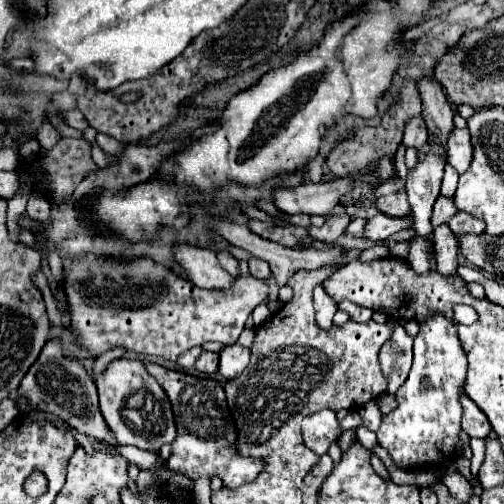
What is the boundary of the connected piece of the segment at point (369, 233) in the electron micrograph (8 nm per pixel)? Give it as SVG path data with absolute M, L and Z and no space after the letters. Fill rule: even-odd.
M377 214L375 218L367 220L365 224L365 238L373 240L373 242L383 242L387 240L387 236L397 234L401 230L407 230L407 226L413 224L413 218L383 218L383 214Z

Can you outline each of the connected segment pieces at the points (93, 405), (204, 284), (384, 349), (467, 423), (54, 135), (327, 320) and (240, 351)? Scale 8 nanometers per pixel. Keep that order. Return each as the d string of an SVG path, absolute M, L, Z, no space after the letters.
M51 340L45 344L41 350L37 362L29 368L27 376L23 378L19 386L19 396L29 398L29 402L43 412L57 414L61 420L65 420L71 428L75 428L79 434L85 434L95 440L105 440L111 446L119 446L115 440L113 432L109 430L105 418L99 412L99 402L97 402L97 388L93 378L85 372L85 368L77 360L69 360L61 352L61 344L57 340Z
M179 244L175 246L173 256L183 274L189 276L189 280L199 288L225 288L233 282L233 276L219 266L213 250Z
M395 326L393 336L379 350L379 364L389 382L387 392L391 394L407 380L411 368L411 346L413 338L405 332L405 328Z
M461 394L461 406L463 406L463 418L461 418L461 428L475 438L485 438L491 432L489 420L485 418L485 414L479 410L479 406L475 406L475 402L471 402L471 398L467 398L465 394Z
M46 120L42 126L39 128L37 134L37 140L41 147L50 150L54 145L53 141L58 141L60 137L59 132L53 127L53 125Z
M321 284L315 286L313 296L315 296L315 310L317 310L317 312L315 312L315 318L317 318L317 324L319 324L321 328L329 328L331 322L333 322L333 314L337 312L337 304L335 304L335 300L323 290Z
M237 342L223 346L223 350L219 352L219 374L227 380L237 378L237 374L241 374L241 370L245 370L245 366L249 364L249 358L249 348L243 348Z

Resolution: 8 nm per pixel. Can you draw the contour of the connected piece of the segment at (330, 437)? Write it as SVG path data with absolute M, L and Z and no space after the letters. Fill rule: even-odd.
M319 410L309 414L301 422L301 436L309 450L315 454L327 454L331 442L339 436L339 420L333 410Z

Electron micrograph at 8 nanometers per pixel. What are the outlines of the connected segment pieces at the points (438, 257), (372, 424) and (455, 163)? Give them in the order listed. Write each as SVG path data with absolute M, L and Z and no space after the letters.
M437 226L435 228L435 262L437 272L443 276L457 276L457 240L455 234L449 230L449 226Z
M370 400L358 409L360 416L362 417L362 424L369 430L376 432L381 423L382 414L376 404L375 400Z
M453 128L447 140L447 164L451 164L459 174L463 174L473 158L473 146L469 142L469 132L463 128Z

